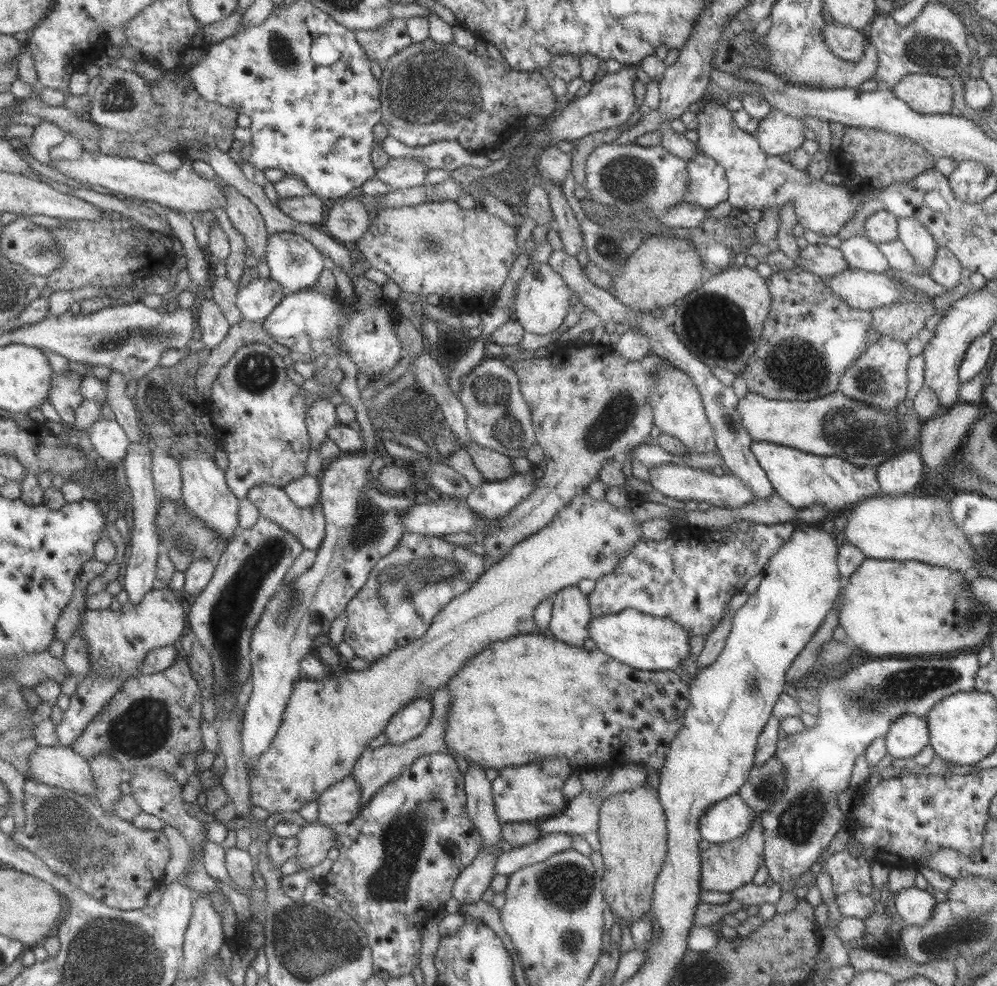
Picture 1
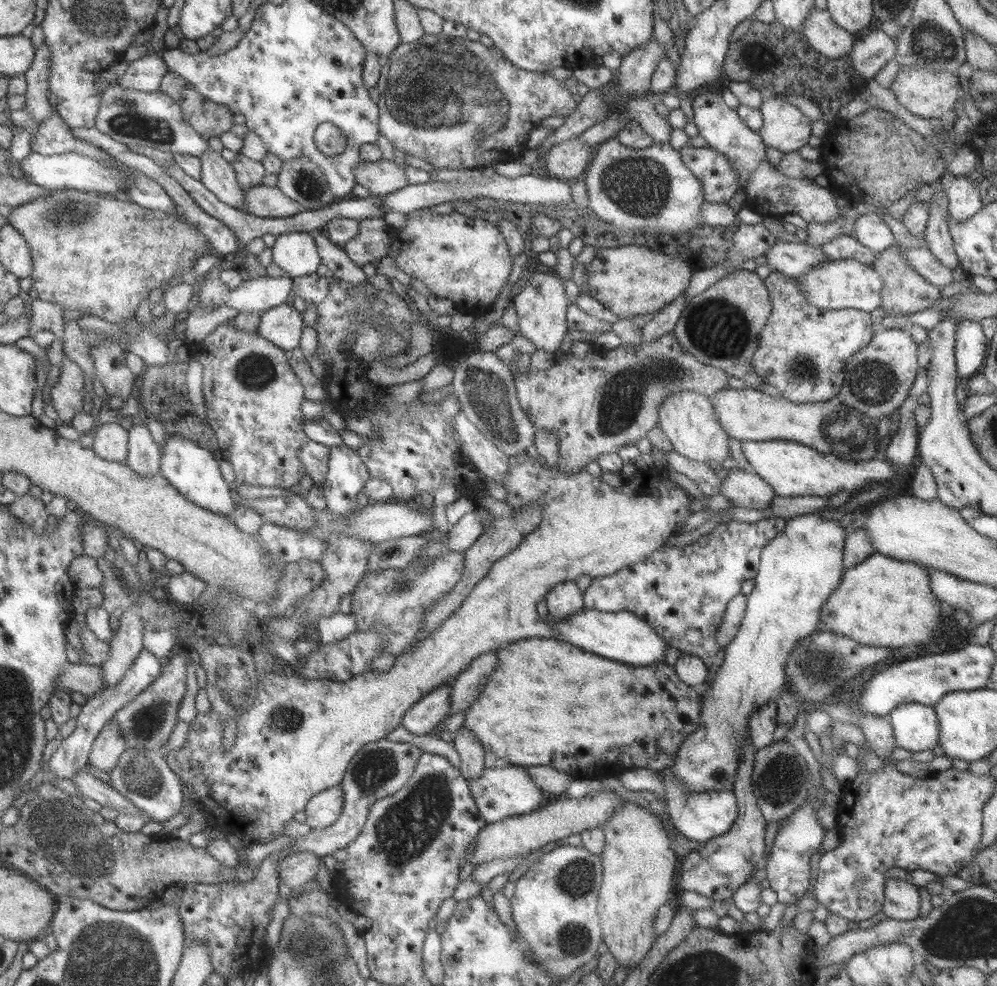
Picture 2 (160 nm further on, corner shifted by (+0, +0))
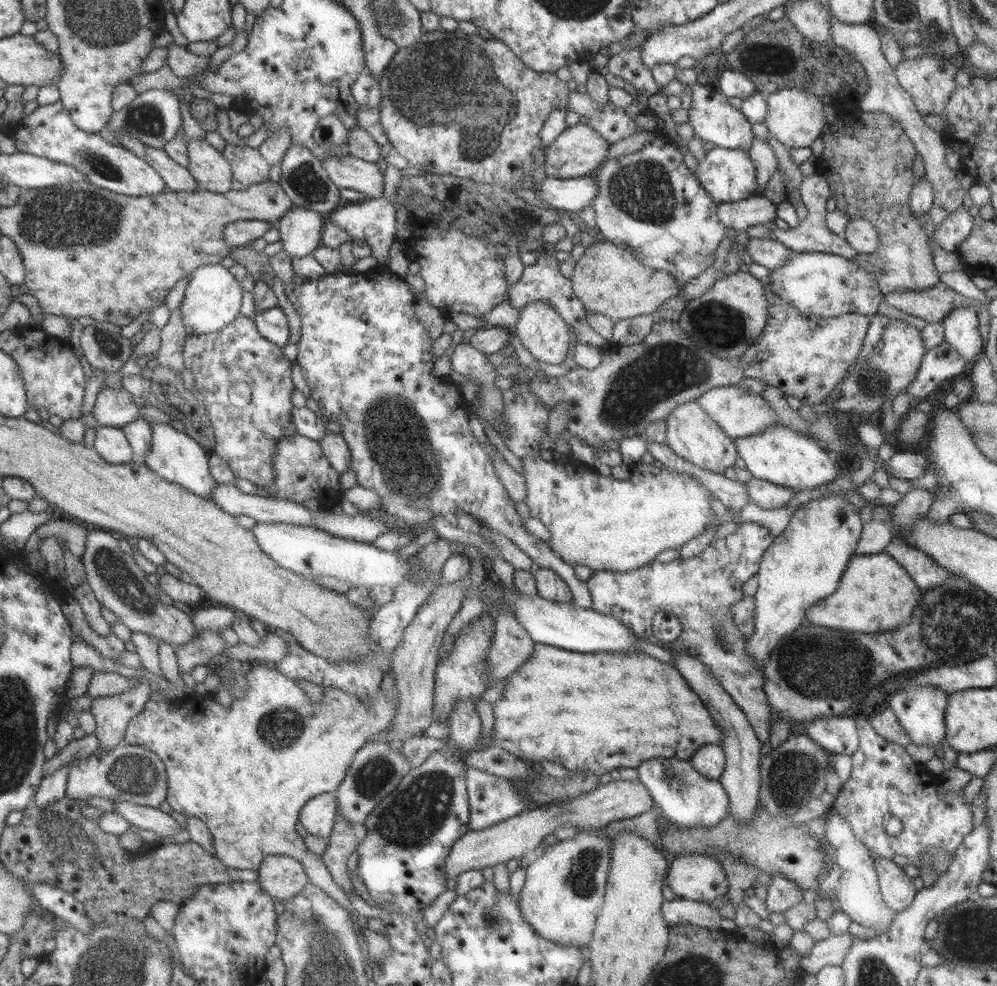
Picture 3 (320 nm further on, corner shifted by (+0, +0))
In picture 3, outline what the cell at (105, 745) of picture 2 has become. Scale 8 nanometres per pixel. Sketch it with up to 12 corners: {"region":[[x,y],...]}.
{"region":[[131,692],[92,698],[97,750],[123,742],[127,724],[142,712],[149,692]]}

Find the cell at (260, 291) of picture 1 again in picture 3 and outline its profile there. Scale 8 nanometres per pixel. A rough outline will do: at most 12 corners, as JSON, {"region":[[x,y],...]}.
{"region":[[219,264],[187,279],[179,309],[187,337],[239,315],[241,285]]}

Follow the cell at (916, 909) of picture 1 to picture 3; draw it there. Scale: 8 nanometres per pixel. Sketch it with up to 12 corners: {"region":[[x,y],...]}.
{"region":[[890,858],[872,859],[884,903],[906,909],[915,887]]}

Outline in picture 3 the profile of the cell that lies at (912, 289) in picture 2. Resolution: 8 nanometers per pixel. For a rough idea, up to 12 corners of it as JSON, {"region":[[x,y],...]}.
{"region":[[881,111],[827,121],[814,172],[879,242],[883,295],[940,280],[909,208],[917,154]]}

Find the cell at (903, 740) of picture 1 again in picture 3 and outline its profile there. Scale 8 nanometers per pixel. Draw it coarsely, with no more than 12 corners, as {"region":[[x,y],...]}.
{"region":[[907,686],[890,696],[909,742],[945,741],[947,692]]}

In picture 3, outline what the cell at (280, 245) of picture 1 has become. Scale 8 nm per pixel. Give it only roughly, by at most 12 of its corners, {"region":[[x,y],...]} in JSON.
{"region":[[293,205],[275,222],[291,260],[320,246],[317,212]]}

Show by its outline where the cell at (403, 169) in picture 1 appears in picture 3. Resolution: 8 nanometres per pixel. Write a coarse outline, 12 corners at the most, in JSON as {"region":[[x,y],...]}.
{"region":[[347,155],[319,160],[337,189],[382,198],[382,165]]}

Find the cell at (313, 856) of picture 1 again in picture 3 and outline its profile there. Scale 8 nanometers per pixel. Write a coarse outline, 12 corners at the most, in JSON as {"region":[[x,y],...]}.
{"region":[[267,855],[255,882],[275,901],[308,883],[301,863]]}

